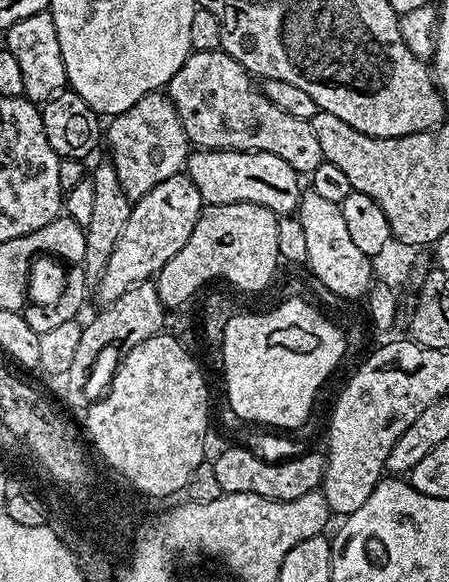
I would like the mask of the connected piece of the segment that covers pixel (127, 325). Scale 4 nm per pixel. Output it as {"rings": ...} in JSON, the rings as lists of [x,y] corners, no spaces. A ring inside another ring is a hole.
{"rings":[[[151,281],[139,282],[136,286],[130,287],[118,300],[107,303],[89,322],[83,323],[84,331],[78,339],[78,348],[74,355],[74,361],[66,375],[68,381],[68,394],[76,398],[88,386],[88,373],[96,366],[96,361],[107,352],[111,346],[137,346],[142,340],[151,338],[153,334],[159,334],[165,329],[164,314],[166,308],[158,296],[155,285]]]}

